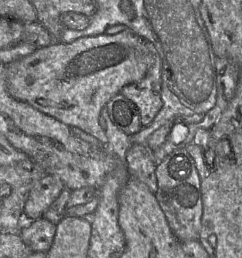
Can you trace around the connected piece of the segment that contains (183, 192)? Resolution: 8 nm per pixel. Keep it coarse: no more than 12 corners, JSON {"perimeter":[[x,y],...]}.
{"perimeter":[[186,148],[157,162],[155,197],[180,242],[198,240],[200,177]]}

